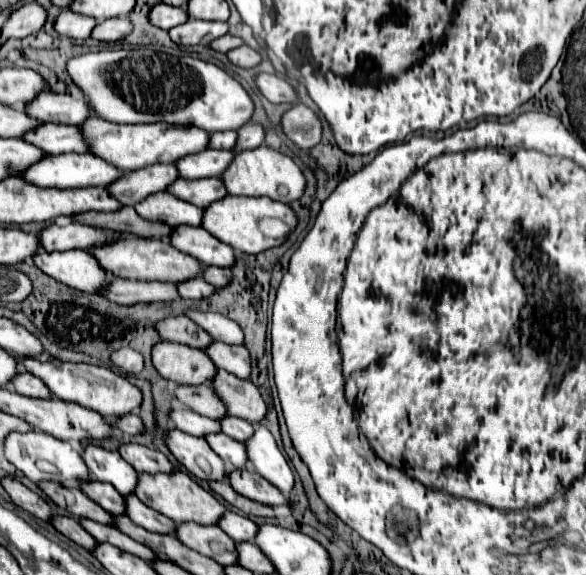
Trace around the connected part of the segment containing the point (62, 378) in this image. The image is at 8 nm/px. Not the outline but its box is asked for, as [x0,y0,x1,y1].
[20,357,142,421]

